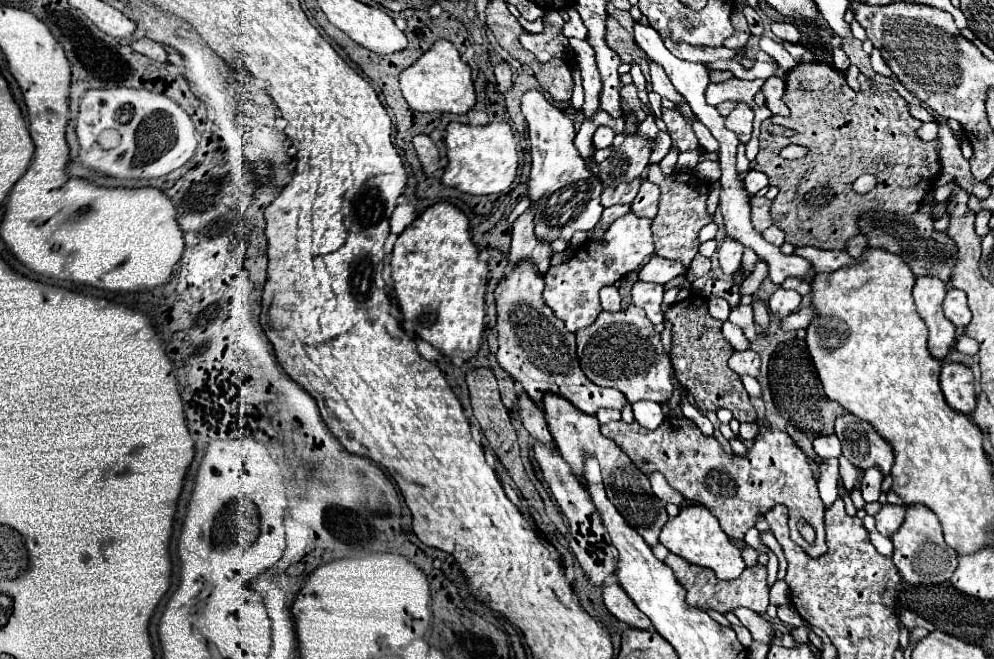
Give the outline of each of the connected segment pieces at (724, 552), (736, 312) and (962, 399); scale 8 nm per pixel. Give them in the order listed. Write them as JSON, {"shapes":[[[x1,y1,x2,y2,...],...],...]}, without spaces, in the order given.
{"shapes":[[[700,503,686,505,680,509,680,513,676,517,670,517,668,523,662,527,660,543,664,547,668,547,672,553,680,555,682,559,686,559,694,565,714,569,718,579,736,579,746,569,746,563,740,555,740,549,720,529,718,519]],[[738,305,736,309,732,309,728,321,734,323,734,325,738,325,744,331,744,335,746,335,748,341,754,341,758,337,754,315,752,315,752,305]],[[948,361,940,373,940,387,952,409,970,415,976,405,974,391,974,373,964,363]]]}

